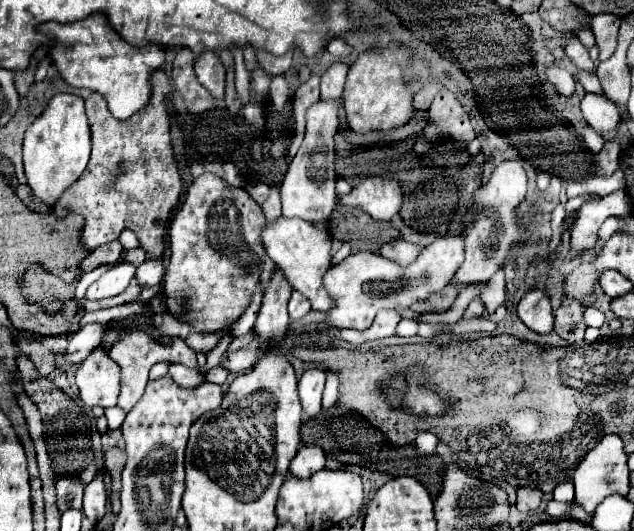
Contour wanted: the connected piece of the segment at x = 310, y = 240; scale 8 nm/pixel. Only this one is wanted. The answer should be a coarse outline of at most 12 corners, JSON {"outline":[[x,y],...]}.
{"outline":[[302,218],[266,220],[262,246],[314,310],[322,286],[330,234]]}

